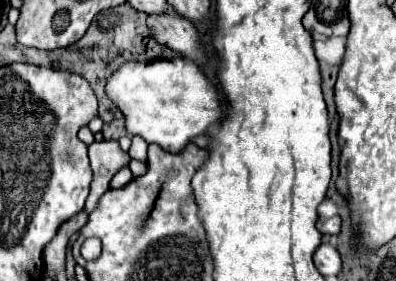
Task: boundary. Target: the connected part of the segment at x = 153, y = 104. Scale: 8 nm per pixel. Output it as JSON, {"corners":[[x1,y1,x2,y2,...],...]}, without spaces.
{"corners":[[189,58,129,62,123,64,107,82,109,98,125,116,127,132,145,138,149,144,159,144,169,152,183,150,193,138,205,134,209,126,223,120,223,106,217,88]]}

